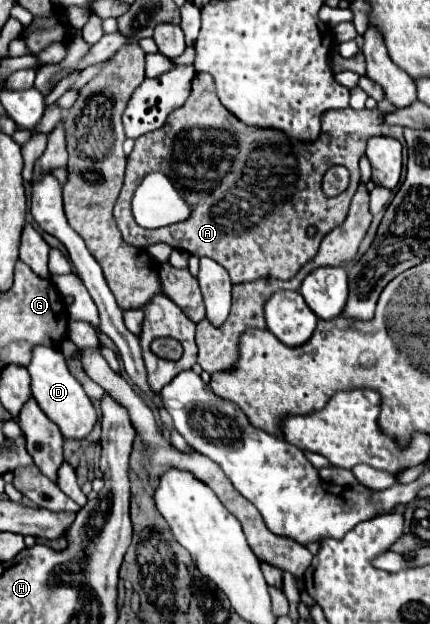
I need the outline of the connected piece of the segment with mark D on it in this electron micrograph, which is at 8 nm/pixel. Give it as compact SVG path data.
M37 345L33 347L33 357L27 371L31 375L31 391L33 391L35 401L45 411L45 415L51 421L55 421L61 433L69 439L83 439L85 435L89 435L93 425L97 423L97 413L91 399L81 389L81 383L69 373L63 353L47 345Z

